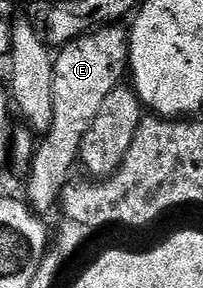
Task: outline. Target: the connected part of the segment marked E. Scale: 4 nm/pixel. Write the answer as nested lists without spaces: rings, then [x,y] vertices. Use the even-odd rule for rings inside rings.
[[[121,26],[98,28],[88,36],[72,40],[56,53],[55,70],[55,118],[51,130],[44,133],[45,140],[36,145],[31,161],[29,196],[27,203],[34,212],[46,214],[58,207],[61,192],[74,175],[73,167],[79,164],[83,138],[95,123],[95,117],[107,94],[115,90],[126,79],[129,72],[129,32]],[[73,172],[73,173],[72,173]]]

